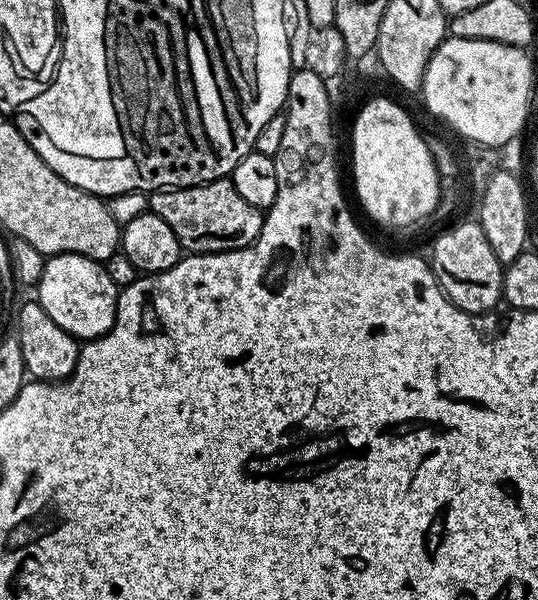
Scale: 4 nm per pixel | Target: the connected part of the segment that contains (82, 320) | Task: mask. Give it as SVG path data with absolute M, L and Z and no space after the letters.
M63 252L47 257L34 295L42 310L46 310L46 314L50 314L50 318L54 318L54 322L58 322L62 330L81 342L104 336L116 320L116 283L112 281L101 261L91 260L82 254Z

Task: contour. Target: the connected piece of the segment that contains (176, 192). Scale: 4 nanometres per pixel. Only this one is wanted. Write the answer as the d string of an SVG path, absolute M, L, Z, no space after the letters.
M221 178L189 188L166 188L148 196L148 211L158 214L174 230L181 249L188 254L205 252L233 252L249 248L260 237L265 213L250 206L238 190L234 190L231 179Z

